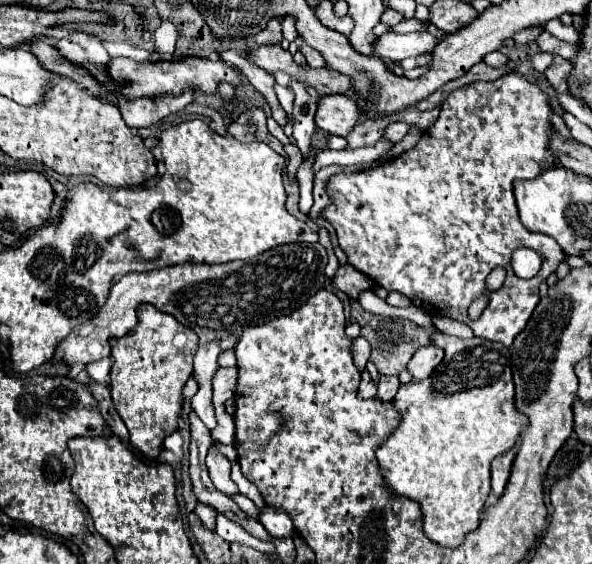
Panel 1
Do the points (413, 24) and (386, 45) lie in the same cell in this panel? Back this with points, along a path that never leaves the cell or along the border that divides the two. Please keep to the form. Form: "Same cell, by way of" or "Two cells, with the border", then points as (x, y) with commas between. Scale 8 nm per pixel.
Two cells, with the border (390, 30), (397, 32), (398, 34), (412, 33), (417, 31), (428, 31)

